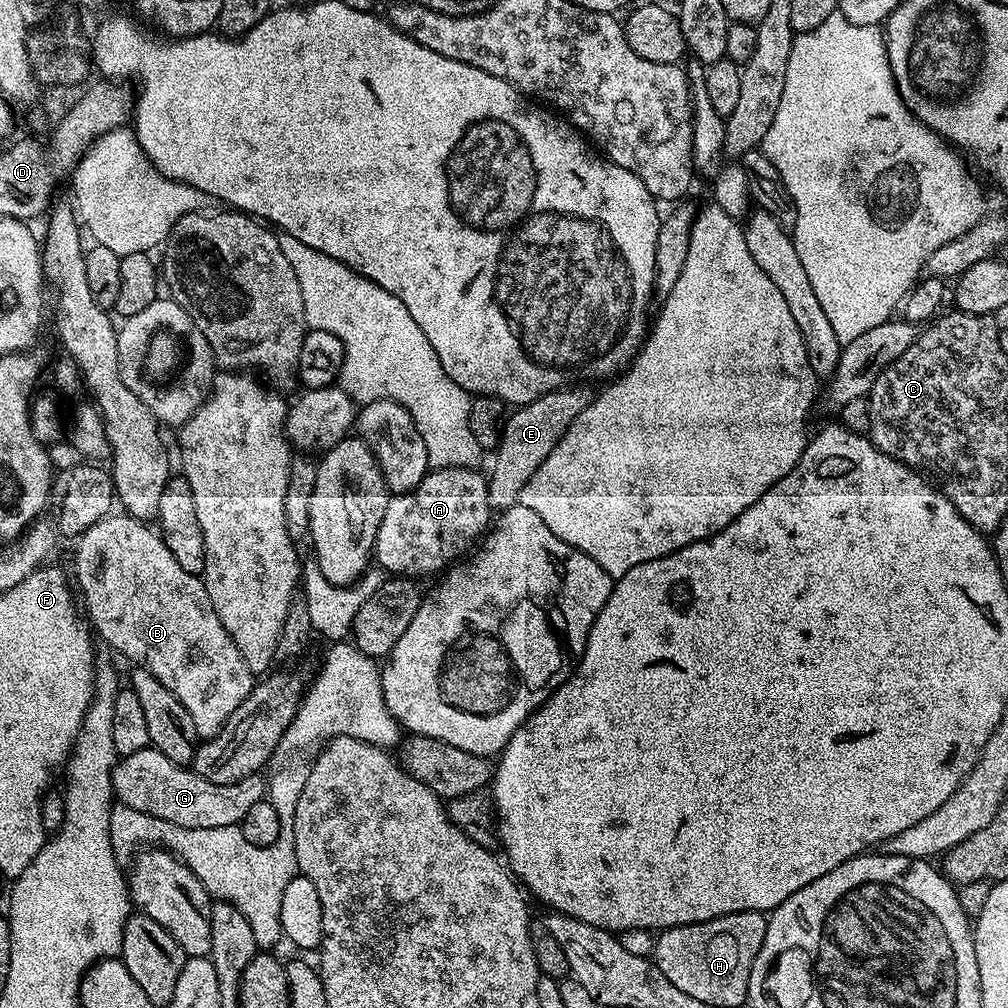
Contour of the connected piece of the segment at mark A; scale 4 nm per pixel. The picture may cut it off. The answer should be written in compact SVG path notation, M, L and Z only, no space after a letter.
M466 467L429 471L422 482L414 486L414 490L397 492L389 499L386 514L382 514L382 522L378 526L375 563L396 578L421 578L431 572L439 573L459 561L481 539L482 533L489 527L493 512L488 501L488 481L483 471L480 473L476 468Z

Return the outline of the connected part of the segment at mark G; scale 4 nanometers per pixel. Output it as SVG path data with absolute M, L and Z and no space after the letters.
M151 746L138 750L138 754L123 757L112 772L112 791L119 803L130 806L134 810L142 810L142 814L150 814L154 818L162 818L166 822L174 822L174 826L182 826L190 830L210 830L213 826L230 826L235 829L242 818L246 818L250 806L254 802L265 799L266 780L263 775L247 776L233 784L219 784L202 778L192 771L191 767L175 764L156 748Z

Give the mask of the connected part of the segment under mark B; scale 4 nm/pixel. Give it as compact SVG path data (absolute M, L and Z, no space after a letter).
M127 514L116 515L94 522L94 526L75 541L74 578L80 582L78 590L84 594L83 605L85 602L88 606L87 619L95 633L114 651L129 656L133 665L150 670L150 674L186 706L201 741L212 740L222 726L226 726L230 714L251 694L254 673L246 666L242 654L238 654L238 646L234 646L230 634L226 634L226 626L222 626L218 614L214 614L214 602L210 602L210 594L206 594L203 579L182 570L155 527Z

